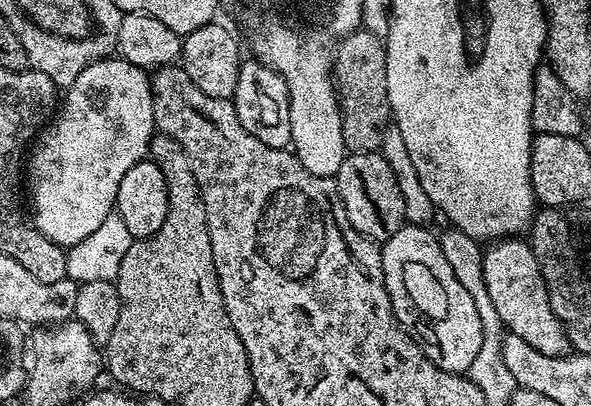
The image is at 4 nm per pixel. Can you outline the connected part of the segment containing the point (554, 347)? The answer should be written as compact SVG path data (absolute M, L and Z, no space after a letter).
M505 238L489 243L483 249L483 265L486 289L505 329L522 338L522 342L530 342L530 346L542 354L569 355L568 336L550 306L540 260L533 254L531 243L524 238Z

